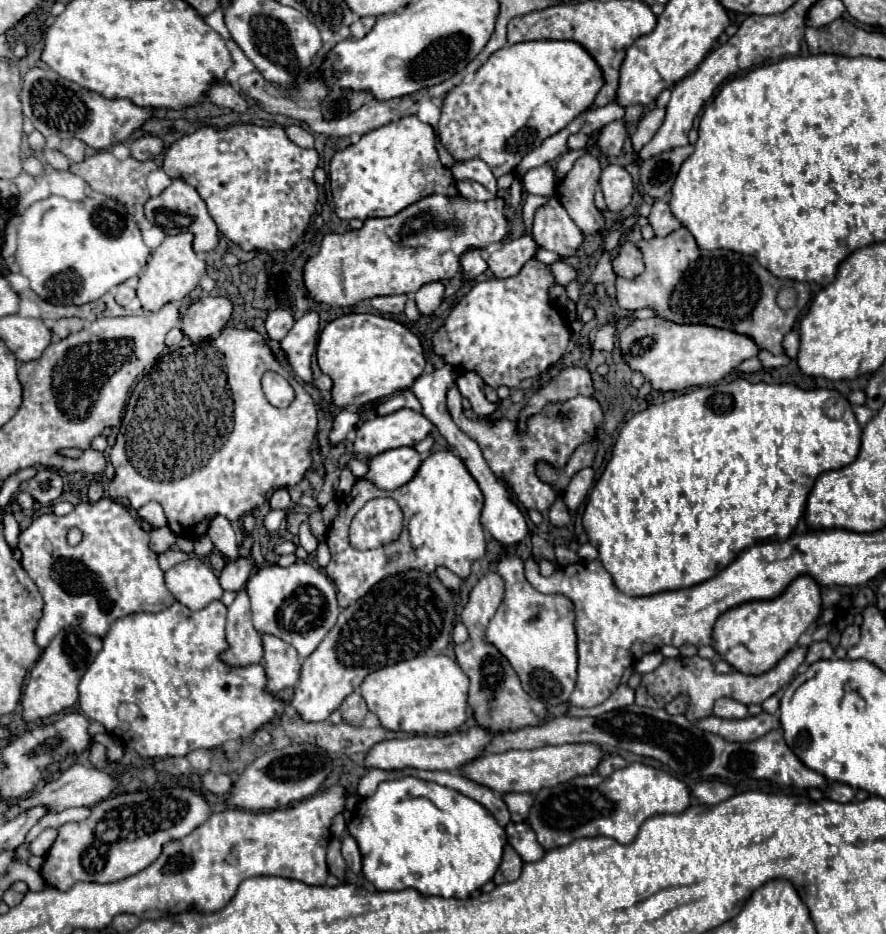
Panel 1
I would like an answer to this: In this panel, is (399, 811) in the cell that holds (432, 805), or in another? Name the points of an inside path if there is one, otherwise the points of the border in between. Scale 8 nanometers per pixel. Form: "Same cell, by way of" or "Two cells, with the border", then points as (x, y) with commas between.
Same cell, by way of (416, 811)

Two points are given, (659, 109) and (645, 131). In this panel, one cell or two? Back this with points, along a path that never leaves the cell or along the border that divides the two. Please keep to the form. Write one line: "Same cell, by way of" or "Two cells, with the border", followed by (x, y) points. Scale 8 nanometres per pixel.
Same cell, by way of (648, 122)

